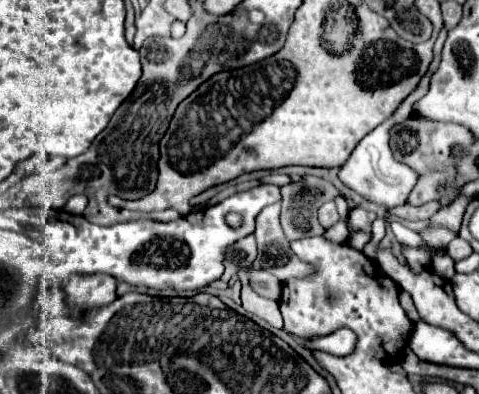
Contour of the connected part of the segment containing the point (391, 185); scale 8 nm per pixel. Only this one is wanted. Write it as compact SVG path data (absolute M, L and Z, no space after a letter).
M439 34L434 47L434 57L429 66L429 70L422 77L417 88L400 104L397 110L389 119L381 123L379 127L375 127L369 135L365 135L357 147L353 149L353 153L349 155L349 159L341 165L339 169L339 179L343 181L345 187L353 189L355 193L359 193L361 197L365 197L367 201L385 207L385 211L391 211L393 207L399 207L405 203L407 195L411 193L411 189L417 185L419 181L419 173L413 171L409 165L397 161L389 149L389 129L395 123L401 123L405 117L409 117L412 112L413 104L426 95L429 89L430 77L437 70L440 62L440 54L447 38L447 34Z

